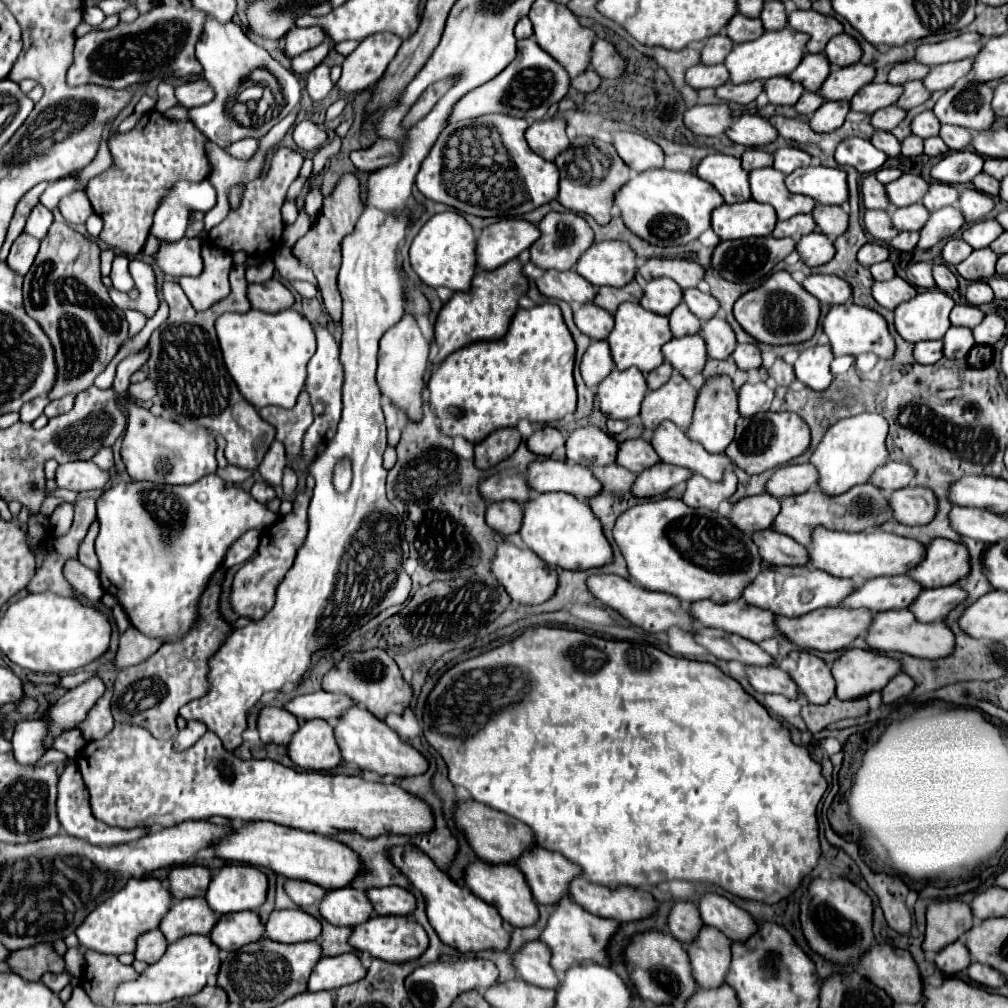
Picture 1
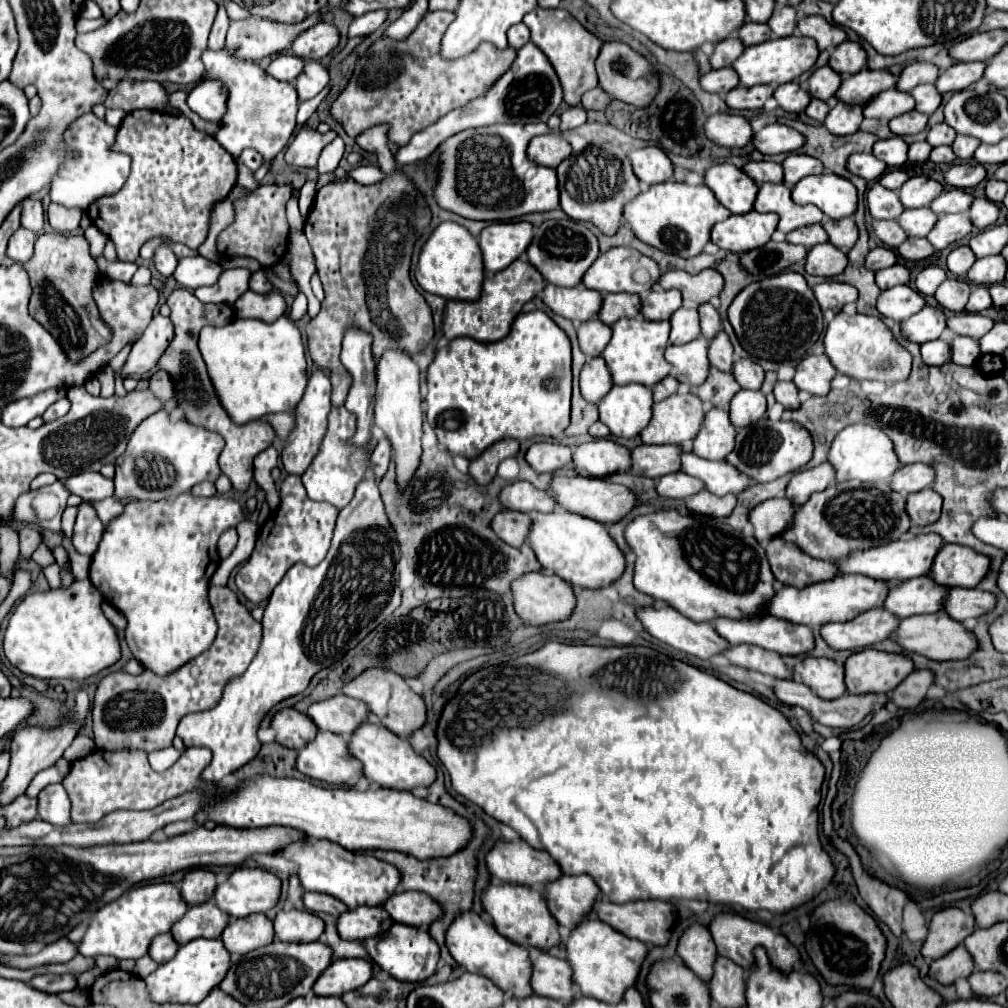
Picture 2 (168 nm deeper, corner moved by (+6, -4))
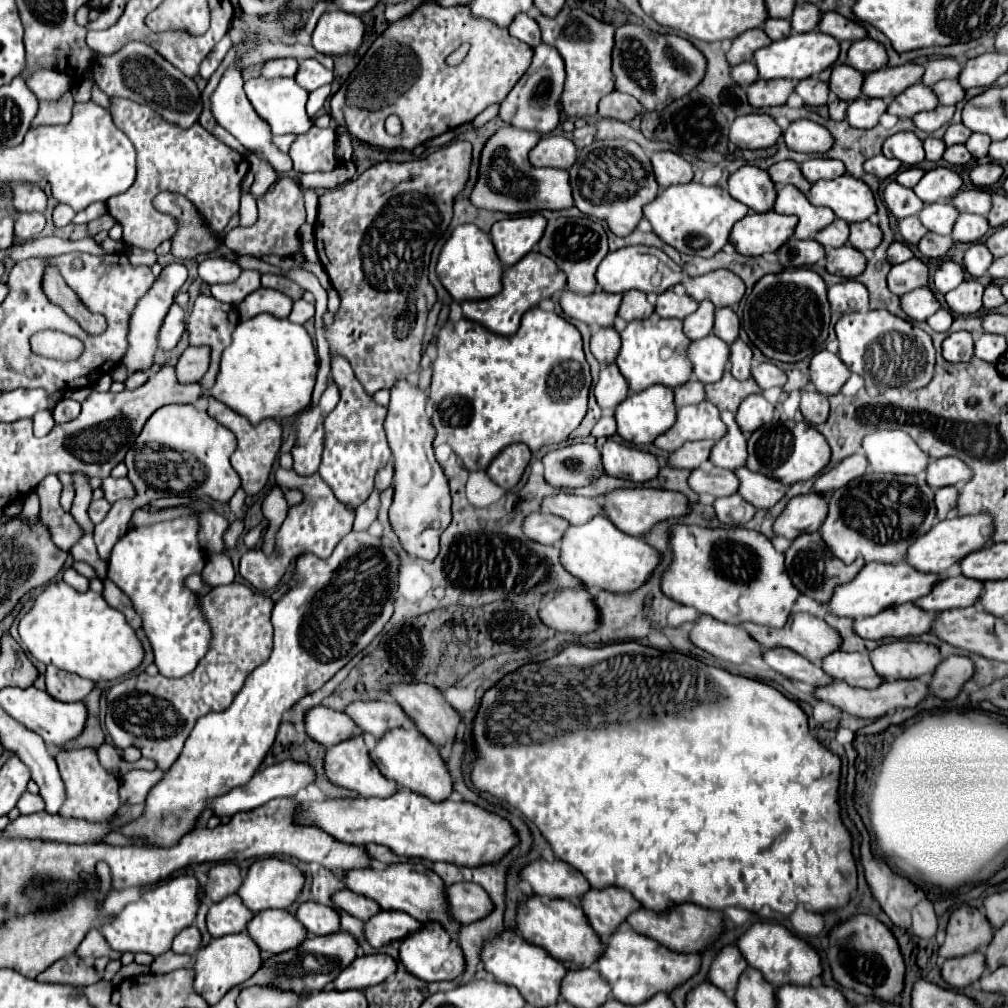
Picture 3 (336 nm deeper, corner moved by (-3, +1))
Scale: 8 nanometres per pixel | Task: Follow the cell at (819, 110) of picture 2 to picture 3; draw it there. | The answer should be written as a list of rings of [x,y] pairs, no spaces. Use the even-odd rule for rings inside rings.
[[[835,99],[829,103],[829,117],[833,121],[843,121],[845,119],[845,111],[847,111],[847,103],[841,99]]]

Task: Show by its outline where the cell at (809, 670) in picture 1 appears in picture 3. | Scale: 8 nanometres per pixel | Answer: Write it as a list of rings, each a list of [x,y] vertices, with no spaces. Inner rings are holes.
[[[835,651],[821,661],[821,669],[837,681],[845,681],[851,687],[873,689],[883,679],[873,671],[867,653],[843,653]]]

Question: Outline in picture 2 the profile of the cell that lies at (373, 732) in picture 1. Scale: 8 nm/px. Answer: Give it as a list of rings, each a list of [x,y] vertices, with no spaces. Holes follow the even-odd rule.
[[[364,722],[350,738],[350,752],[364,764],[364,776],[380,786],[394,788],[394,790],[414,790],[414,788],[428,788],[436,780],[436,770],[428,764],[426,758],[414,752],[408,740],[402,740],[394,732],[384,726]]]

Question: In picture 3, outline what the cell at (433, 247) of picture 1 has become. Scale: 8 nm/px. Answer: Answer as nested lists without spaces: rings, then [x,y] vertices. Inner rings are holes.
[[[457,225],[443,245],[437,261],[437,277],[441,285],[451,293],[455,303],[471,301],[471,299],[487,299],[501,291],[501,261],[495,253],[491,237],[483,233],[477,225]]]

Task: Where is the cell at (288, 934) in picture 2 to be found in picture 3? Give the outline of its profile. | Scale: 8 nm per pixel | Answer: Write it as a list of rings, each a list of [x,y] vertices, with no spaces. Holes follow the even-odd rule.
[[[307,901],[299,905],[295,917],[313,935],[329,935],[339,931],[339,915],[333,907]]]

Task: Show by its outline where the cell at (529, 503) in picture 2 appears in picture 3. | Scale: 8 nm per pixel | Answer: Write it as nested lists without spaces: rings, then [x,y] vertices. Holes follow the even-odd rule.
[[[563,491],[557,493],[557,495],[543,497],[541,511],[563,517],[571,525],[587,523],[591,519],[591,515],[603,513],[597,499],[587,499],[587,497],[573,495],[573,493],[563,493]]]

